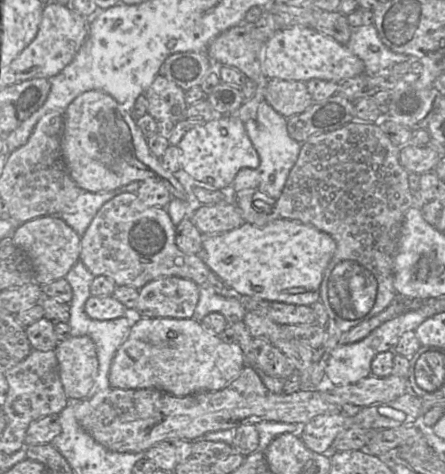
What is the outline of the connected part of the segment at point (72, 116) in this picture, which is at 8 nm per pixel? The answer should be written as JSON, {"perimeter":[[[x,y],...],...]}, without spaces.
{"perimeter":[[[86,91],[64,110],[61,150],[69,175],[85,191],[115,191],[131,182],[152,178],[166,186],[171,198],[190,201],[183,185],[164,167],[160,158],[151,153],[147,137],[138,127],[132,111],[104,91]]]}

